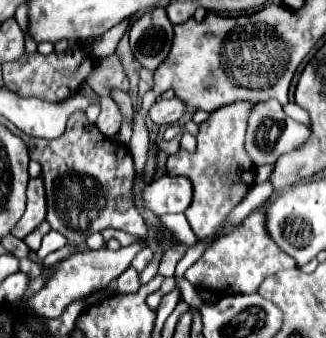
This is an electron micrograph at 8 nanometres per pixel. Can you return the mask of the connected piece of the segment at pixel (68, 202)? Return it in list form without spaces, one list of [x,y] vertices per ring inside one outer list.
[[[75,112],[69,118],[65,132],[57,140],[35,140],[21,134],[29,148],[31,160],[43,168],[43,186],[47,196],[47,222],[53,230],[67,238],[67,244],[83,244],[91,234],[117,228],[129,234],[145,238],[145,224],[135,208],[127,212],[117,210],[117,202],[133,186],[133,158],[127,146],[111,144],[115,140],[105,138],[95,124],[91,124],[85,112]]]

